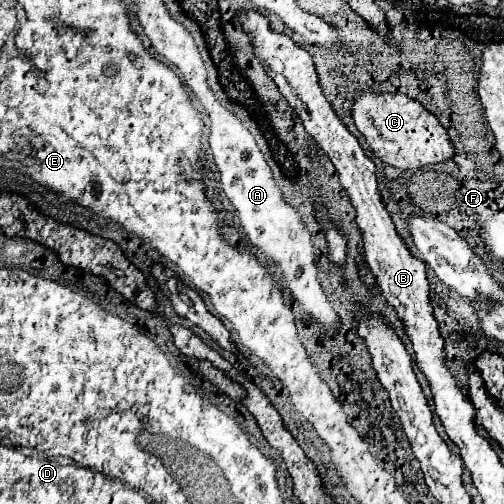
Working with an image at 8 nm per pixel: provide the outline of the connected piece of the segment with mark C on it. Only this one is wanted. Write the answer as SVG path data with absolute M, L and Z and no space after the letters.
M364 92L356 98L352 106L352 118L372 152L382 162L400 170L416 170L422 166L446 162L456 154L448 130L440 124L440 120L432 112L428 112L420 102L410 100L404 94Z

